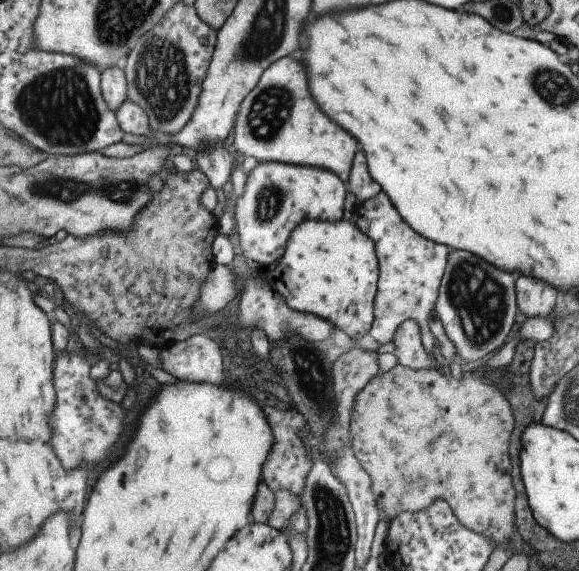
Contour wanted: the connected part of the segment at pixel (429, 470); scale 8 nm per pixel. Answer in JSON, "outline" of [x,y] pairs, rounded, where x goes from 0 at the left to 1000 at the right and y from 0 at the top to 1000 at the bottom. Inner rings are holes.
{"outline":[[[693,637],[653,653],[617,690],[604,748],[608,781],[615,802],[642,835],[660,902],[675,909],[693,897],[734,893],[763,874],[810,930],[841,939],[853,958],[877,944],[893,963],[900,954],[888,919],[883,718],[865,688],[839,671],[832,655],[803,646],[796,662],[796,667],[781,660],[765,664],[751,644],[715,648]]]}

